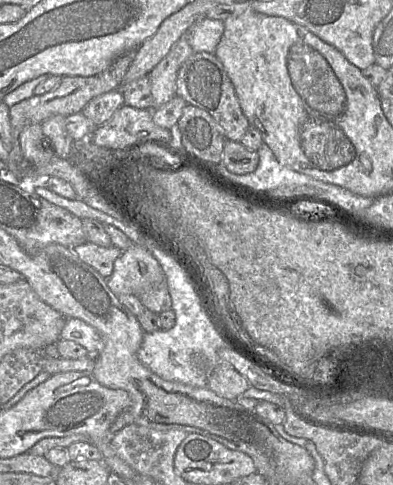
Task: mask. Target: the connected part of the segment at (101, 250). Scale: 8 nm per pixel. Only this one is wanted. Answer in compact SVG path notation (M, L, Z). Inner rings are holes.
M84 242L73 248L78 258L95 269L104 279L111 276L115 260L122 250L115 247L102 247L91 242Z

